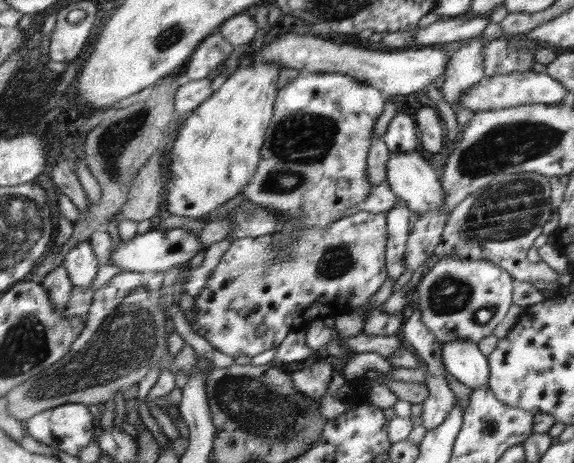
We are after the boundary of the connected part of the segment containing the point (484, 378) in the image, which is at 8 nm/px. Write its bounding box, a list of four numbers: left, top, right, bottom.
[442,339,488,389]

